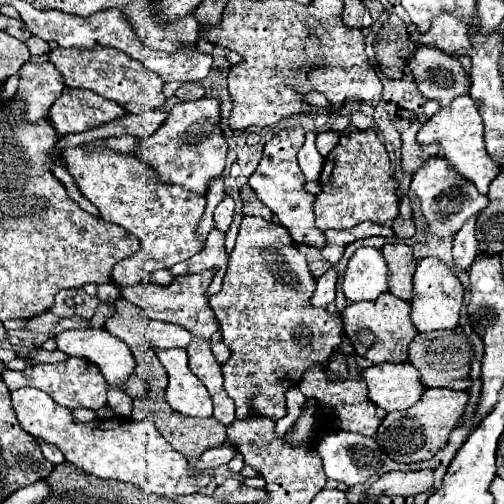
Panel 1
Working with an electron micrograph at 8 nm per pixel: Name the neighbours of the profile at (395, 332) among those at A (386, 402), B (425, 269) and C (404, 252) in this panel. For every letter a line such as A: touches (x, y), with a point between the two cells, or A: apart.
A: touches (390, 362)
B: touches (411, 318)
C: touches (398, 297)

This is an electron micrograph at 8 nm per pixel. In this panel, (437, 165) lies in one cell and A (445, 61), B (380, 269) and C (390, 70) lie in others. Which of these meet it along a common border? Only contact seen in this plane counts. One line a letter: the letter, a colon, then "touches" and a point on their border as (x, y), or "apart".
A: apart
B: apart
C: apart

